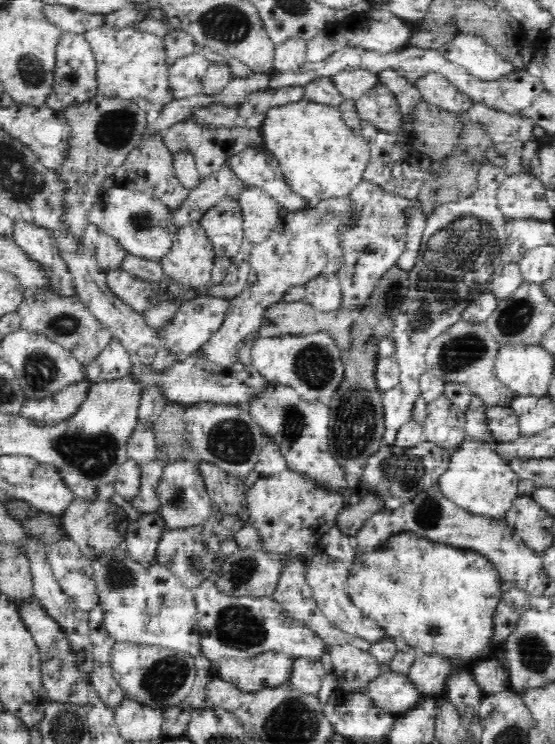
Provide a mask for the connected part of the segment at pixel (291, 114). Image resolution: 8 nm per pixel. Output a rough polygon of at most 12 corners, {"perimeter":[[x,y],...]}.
{"perimeter":[[270,107],[260,130],[310,206],[364,181],[368,141],[339,107]]}

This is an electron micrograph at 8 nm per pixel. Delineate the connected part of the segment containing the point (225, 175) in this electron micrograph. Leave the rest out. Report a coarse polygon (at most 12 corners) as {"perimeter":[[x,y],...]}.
{"perimeter":[[232,172],[200,179],[176,225],[200,222],[219,202],[234,201],[246,186]]}

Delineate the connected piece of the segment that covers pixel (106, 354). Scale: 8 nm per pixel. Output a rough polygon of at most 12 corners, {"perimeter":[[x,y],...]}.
{"perimeter":[[112,335],[85,368],[90,383],[126,377],[131,351]]}

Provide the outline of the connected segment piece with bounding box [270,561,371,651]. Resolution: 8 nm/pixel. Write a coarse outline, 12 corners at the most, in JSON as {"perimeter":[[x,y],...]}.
{"perimeter":[[294,561],[270,596],[286,617],[300,621],[328,646],[371,643],[339,631],[319,610]]}

